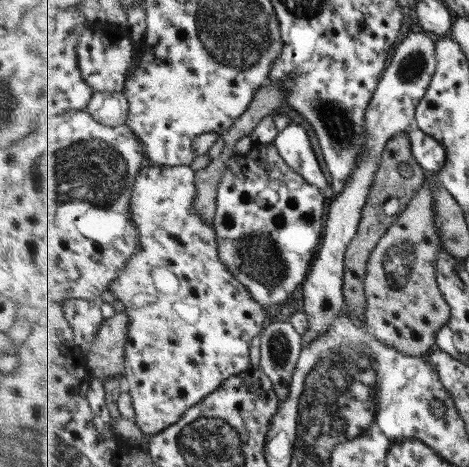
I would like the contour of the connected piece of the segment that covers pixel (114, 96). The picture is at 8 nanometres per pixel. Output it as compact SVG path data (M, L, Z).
M97 92L86 108L95 120L101 124L119 126L126 122L130 111L130 102L126 92Z

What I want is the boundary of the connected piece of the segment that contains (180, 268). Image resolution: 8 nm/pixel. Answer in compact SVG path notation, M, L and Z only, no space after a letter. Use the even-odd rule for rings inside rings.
M148 163L147 166L142 168L140 174L137 175L130 202L133 220L140 232L140 248L139 251L133 253L133 256L128 260L124 269L120 270L118 279L108 288L108 290L112 290L114 296L125 306L125 312L130 318L129 340L126 346L125 376L123 379L126 391L133 398L133 405L136 411L136 425L146 436L162 433L172 424L179 422L179 420L184 418L185 412L188 412L189 409L196 406L201 400L207 398L207 396L212 395L212 392L215 392L225 380L236 375L241 375L250 367L254 366L250 354L251 343L255 337L262 334L267 326L267 320L269 320L267 318L267 310L265 310L266 306L261 306L258 300L252 298L252 294L248 291L248 288L244 284L241 284L236 279L236 276L233 276L233 273L228 269L228 264L225 264L224 260L221 260L220 249L217 244L217 231L214 229L213 222L208 222L208 220L204 219L204 216L200 216L200 212L196 212L196 208L193 206L196 194L196 171L190 165L163 167L162 165ZM155 266L169 266L181 278L183 288L181 288L181 292L177 296L167 296L167 294L163 294L163 292L157 290L157 286L155 286L155 282L151 278L151 270Z

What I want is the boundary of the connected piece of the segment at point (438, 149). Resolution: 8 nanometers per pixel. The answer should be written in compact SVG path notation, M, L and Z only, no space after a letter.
M413 130L408 133L408 137L412 140L412 151L420 165L426 172L436 173L445 166L446 150L443 144L440 143L436 137L431 136L429 133L423 132L423 130Z

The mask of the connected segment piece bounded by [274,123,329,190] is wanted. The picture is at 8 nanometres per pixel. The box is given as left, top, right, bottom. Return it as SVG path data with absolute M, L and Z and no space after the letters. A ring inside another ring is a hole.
M292 123L287 126L280 132L274 143L285 162L301 173L309 184L314 184L322 190L329 186L329 178L323 174L315 148L309 140L309 132L301 124Z

